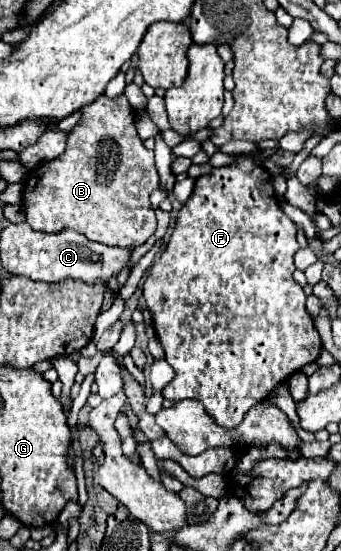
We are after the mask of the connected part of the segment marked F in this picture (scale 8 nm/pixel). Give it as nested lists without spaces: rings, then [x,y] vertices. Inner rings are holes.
[[[239,157],[233,165],[225,165],[219,169],[213,169],[211,175],[201,175],[195,181],[195,191],[191,195],[191,199],[183,205],[183,209],[179,211],[175,229],[169,237],[169,243],[165,247],[165,251],[159,255],[159,259],[153,263],[153,267],[149,269],[149,275],[145,277],[143,283],[143,297],[147,301],[147,309],[151,311],[153,317],[153,329],[157,339],[161,341],[161,347],[165,351],[165,361],[173,367],[175,377],[169,385],[163,387],[161,395],[165,399],[171,401],[181,401],[181,399],[199,399],[207,413],[223,427],[235,427],[241,423],[243,415],[257,403],[261,401],[269,391],[273,391],[279,383],[287,381],[293,373],[301,371],[305,365],[313,363],[319,353],[321,353],[321,339],[319,333],[313,325],[311,315],[305,309],[305,293],[301,289],[301,285],[295,283],[293,279],[293,271],[295,271],[295,253],[299,251],[299,243],[295,239],[297,235],[297,227],[295,223],[281,211],[281,205],[277,201],[277,195],[273,191],[271,185],[271,175],[267,173],[265,167],[257,165],[255,161],[247,159],[247,157]]]

